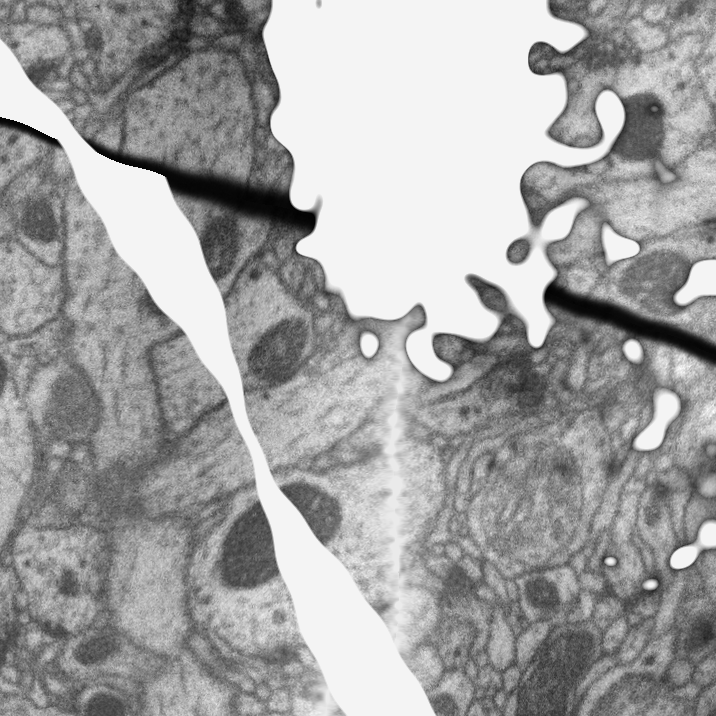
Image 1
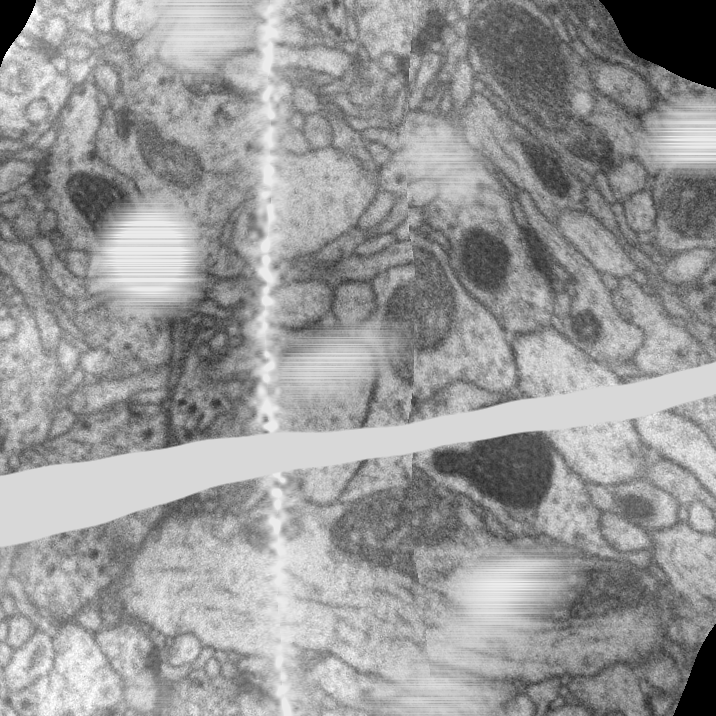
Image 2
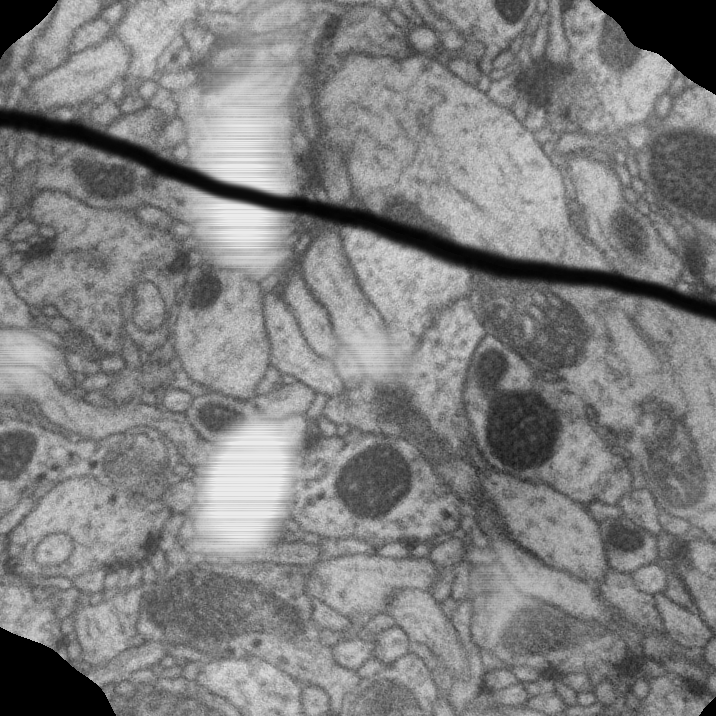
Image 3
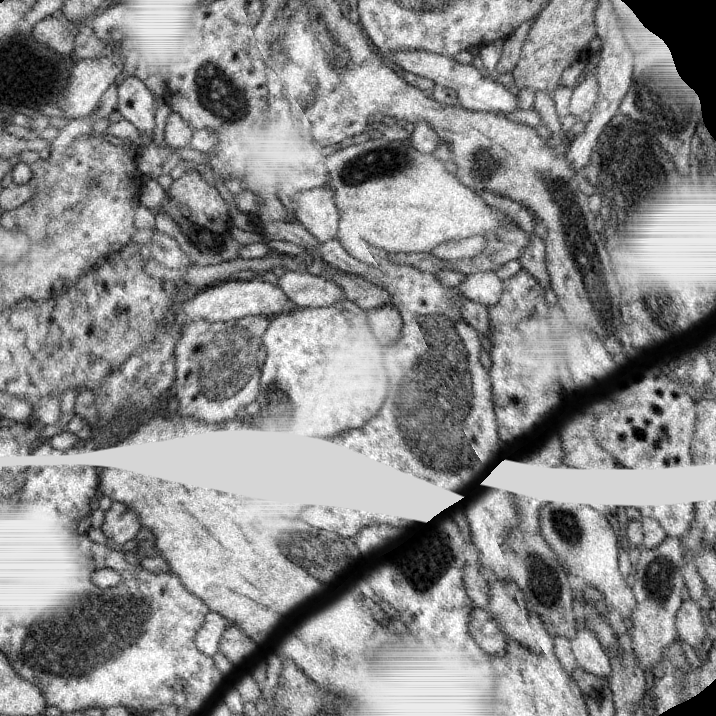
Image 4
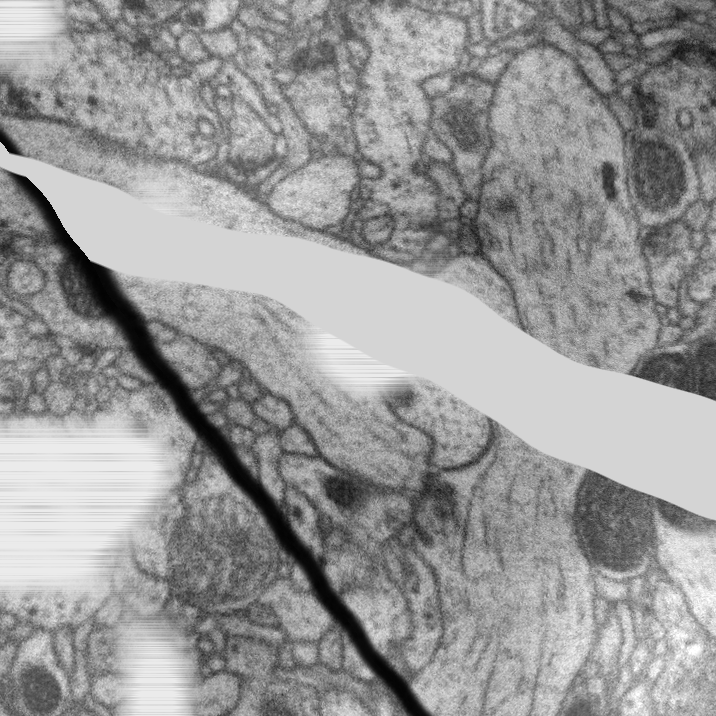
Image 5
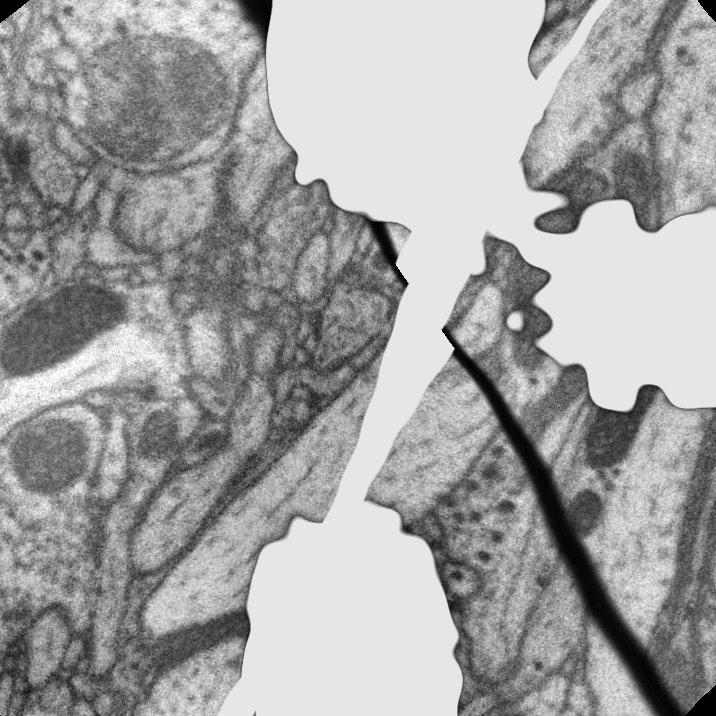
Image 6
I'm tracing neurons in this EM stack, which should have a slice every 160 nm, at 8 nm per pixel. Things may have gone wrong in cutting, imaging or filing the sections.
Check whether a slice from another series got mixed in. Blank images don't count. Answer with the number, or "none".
6

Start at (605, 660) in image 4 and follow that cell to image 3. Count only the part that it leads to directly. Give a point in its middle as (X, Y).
(682, 624)

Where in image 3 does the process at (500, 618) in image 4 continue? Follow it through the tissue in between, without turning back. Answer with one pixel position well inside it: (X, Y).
(628, 548)

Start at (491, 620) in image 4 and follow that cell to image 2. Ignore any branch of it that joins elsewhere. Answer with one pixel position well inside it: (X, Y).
(618, 531)

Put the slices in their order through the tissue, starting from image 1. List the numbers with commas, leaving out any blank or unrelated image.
1, 5, 3, 2, 4

